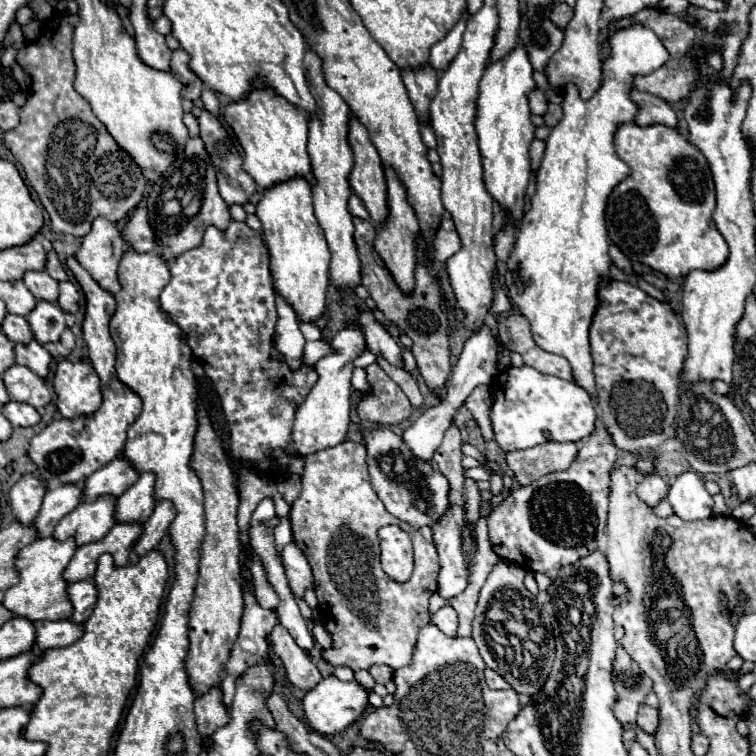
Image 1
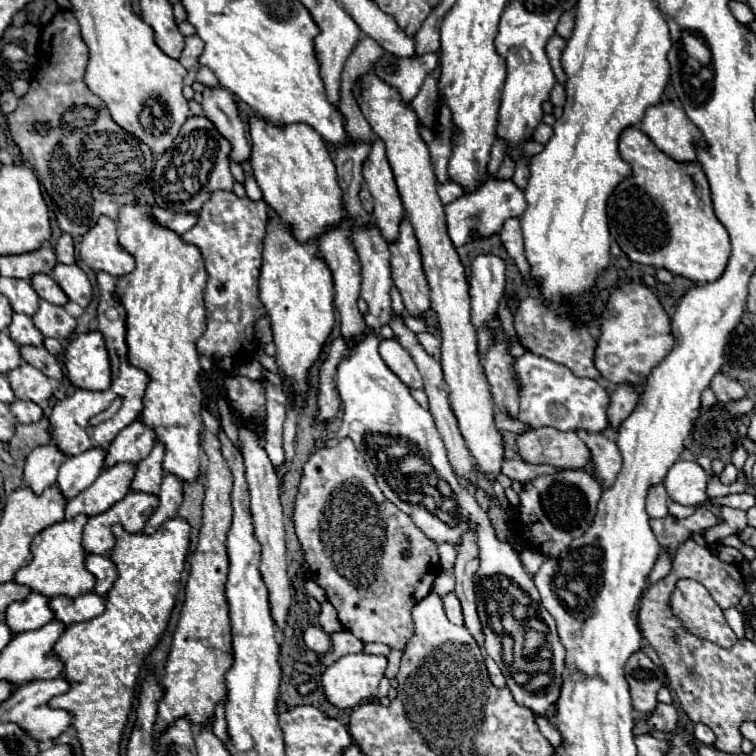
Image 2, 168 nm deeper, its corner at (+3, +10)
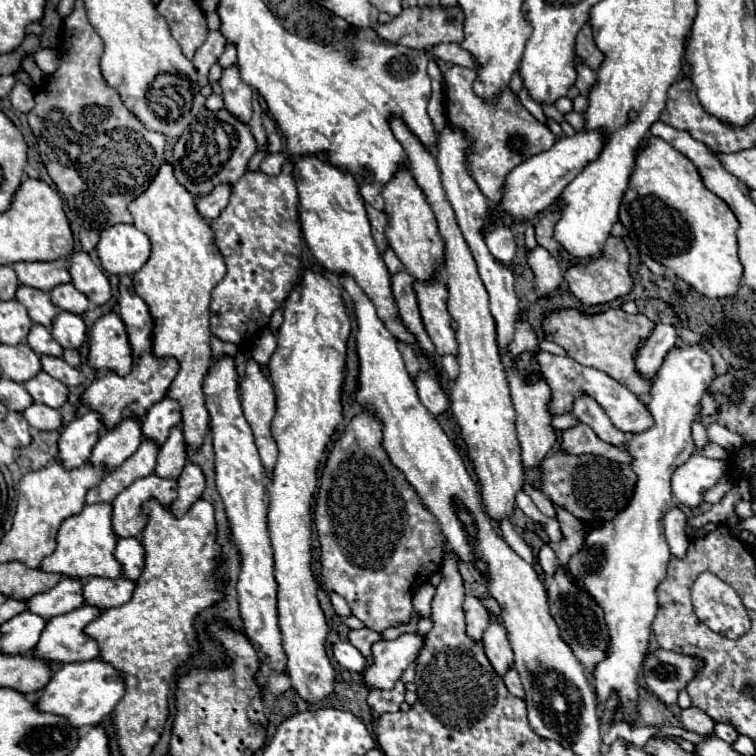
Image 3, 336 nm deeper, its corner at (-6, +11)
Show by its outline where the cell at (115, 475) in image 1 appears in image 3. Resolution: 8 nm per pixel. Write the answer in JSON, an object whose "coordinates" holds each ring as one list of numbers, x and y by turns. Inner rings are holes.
{"coordinates":[[165,397,157,405,153,405,147,415,141,419,143,439,151,439,157,445,163,445,169,437,169,431,181,421,177,401]]}

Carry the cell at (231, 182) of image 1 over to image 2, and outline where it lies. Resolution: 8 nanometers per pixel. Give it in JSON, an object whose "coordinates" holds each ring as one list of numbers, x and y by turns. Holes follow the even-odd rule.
{"coordinates":[[206,86,202,96,204,96,202,100,204,116,210,118,218,128,218,132,232,144,230,158,238,162,250,158,250,144,246,140,246,128,240,118,240,110,234,100,234,94,222,86,216,88]]}

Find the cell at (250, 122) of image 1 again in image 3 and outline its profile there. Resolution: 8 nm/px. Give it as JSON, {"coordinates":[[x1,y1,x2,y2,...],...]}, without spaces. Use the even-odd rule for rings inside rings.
{"coordinates":[[317,155,297,157,293,163,293,179,299,191,299,223,305,243,309,245,313,257,333,273,349,273,355,277,357,285,375,303,377,315,385,327,401,341,415,341,415,337,403,327,397,315,395,299,391,295,391,275,373,243,369,219,365,213,365,201,359,191,359,183,353,173,331,165]]}

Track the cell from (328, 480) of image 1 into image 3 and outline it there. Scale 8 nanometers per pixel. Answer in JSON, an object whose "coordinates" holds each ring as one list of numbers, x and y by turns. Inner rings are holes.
{"coordinates":[[371,413,353,417,329,451,315,495,313,519,321,545,321,575,325,579,325,589,343,595,351,613,361,619,367,629,381,633,393,625,409,623,415,617,415,607,411,603,413,593,441,569,449,545,441,535,441,529,435,529,437,519,421,501,417,501,413,487,401,477,401,471,393,467,387,453,381,449,381,425]]}

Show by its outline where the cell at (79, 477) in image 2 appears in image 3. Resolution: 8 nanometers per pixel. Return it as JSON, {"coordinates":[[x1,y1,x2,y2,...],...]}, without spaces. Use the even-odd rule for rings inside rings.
{"coordinates":[[125,419,113,431,107,431,99,437,97,445,91,451,89,463,103,467,105,471,113,471,137,451,141,441,141,421]]}

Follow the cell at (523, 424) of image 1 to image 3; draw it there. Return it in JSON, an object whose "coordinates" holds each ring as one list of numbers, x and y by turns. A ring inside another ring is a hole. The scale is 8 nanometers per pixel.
{"coordinates":[[537,351,535,353,539,371,543,375,543,379,547,381,547,385,551,387,551,399,549,399,549,413,551,415,565,415,571,413,573,403,583,397,589,395,593,397,601,409,607,413,607,417,611,419,611,423,625,433,641,433,641,429,649,429,649,425,653,425,653,419,649,417,649,413,645,413,645,405,639,403,639,399,621,383,617,383,615,379,611,379,607,373,601,373,597,369,585,367,569,357,561,357,561,355,553,355,553,353,545,353,545,351]]}

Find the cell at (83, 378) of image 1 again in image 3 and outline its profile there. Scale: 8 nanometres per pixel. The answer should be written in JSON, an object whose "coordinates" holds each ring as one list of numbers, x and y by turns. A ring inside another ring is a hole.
{"coordinates":[[107,313,95,321,89,333,87,363,95,371,113,371,117,375,129,375,129,341,125,337,125,325,117,313]]}

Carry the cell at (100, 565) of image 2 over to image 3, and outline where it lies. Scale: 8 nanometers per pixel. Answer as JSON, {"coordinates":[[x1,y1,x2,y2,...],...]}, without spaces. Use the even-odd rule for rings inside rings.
{"coordinates":[[135,537,119,539,113,557,115,557,115,561,119,561,125,579,135,581,141,575,141,569,145,565,145,551,143,551,139,539,135,539]]}

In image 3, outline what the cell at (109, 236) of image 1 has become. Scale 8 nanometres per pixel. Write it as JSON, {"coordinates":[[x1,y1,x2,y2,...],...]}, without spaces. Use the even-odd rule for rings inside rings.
{"coordinates":[[113,225,99,235,97,253,101,265,113,275,133,275,149,259,151,247,145,233,133,225]]}

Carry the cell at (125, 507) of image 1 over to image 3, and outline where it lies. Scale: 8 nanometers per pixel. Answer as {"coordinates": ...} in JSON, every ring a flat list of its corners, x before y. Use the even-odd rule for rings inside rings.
{"coordinates":[[173,427,165,445,159,447,155,475,163,477,163,479,177,479,181,475,181,469,185,467,185,463,187,463,187,449,185,449,183,433,181,433,181,429]]}

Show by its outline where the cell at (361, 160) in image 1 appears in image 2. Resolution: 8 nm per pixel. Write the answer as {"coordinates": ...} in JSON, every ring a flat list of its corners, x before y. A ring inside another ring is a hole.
{"coordinates":[[376,138,372,152,364,162,362,174,374,196,374,222,382,230,384,240,392,244,400,234,400,222,406,218,406,210,400,200,382,140]]}

